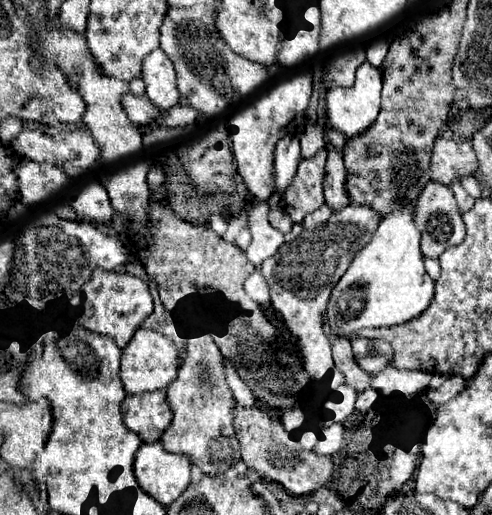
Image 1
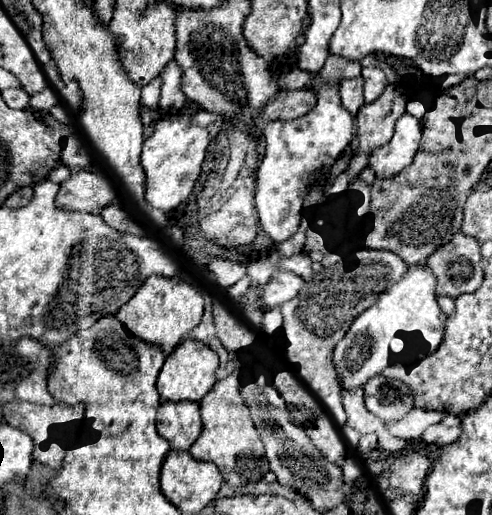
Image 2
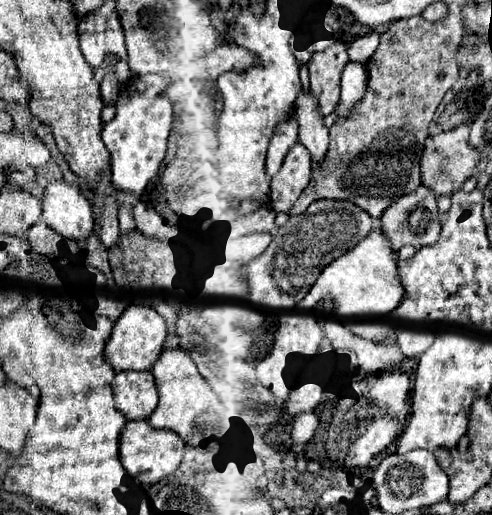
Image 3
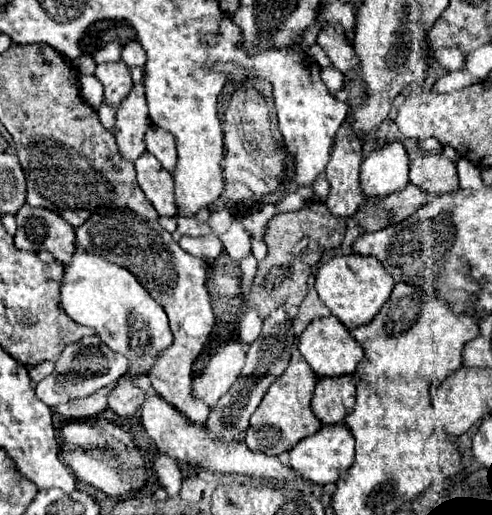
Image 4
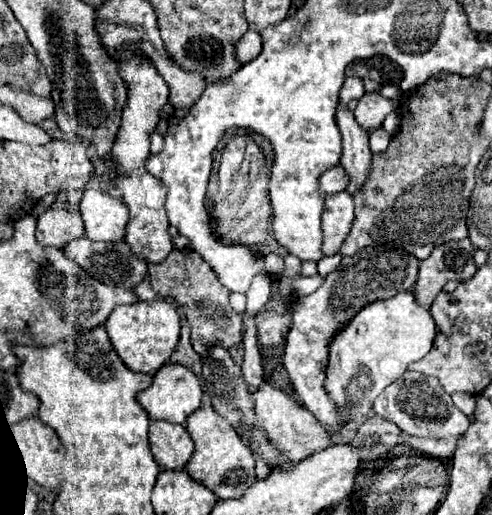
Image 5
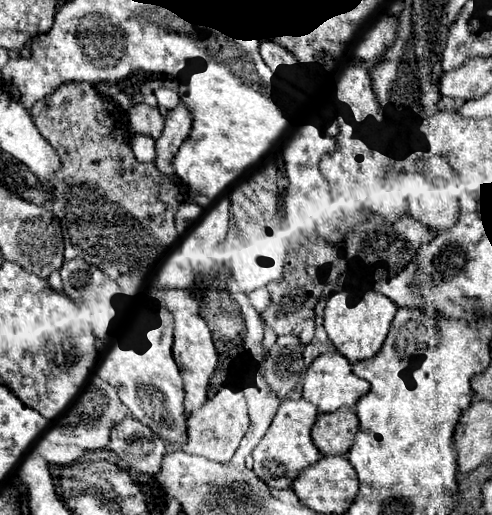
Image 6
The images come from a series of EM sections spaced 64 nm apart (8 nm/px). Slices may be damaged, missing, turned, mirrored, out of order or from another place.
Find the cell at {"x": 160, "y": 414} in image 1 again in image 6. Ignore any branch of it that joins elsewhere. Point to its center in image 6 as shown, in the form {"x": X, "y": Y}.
{"x": 332, "y": 433}

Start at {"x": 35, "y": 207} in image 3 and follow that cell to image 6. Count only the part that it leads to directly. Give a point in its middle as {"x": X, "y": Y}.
{"x": 438, "y": 210}

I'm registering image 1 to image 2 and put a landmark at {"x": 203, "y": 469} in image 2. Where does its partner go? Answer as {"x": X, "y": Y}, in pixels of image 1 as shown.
{"x": 173, "y": 457}

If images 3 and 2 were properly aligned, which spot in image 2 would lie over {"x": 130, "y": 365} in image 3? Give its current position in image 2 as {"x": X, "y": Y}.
{"x": 177, "y": 393}

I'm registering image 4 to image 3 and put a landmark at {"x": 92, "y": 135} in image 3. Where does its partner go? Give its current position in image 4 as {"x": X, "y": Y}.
{"x": 351, "y": 111}

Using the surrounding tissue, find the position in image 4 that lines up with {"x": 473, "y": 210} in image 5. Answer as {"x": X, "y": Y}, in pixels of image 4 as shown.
{"x": 19, "y": 178}

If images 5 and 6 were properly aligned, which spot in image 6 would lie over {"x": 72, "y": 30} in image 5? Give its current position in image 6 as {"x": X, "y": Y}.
{"x": 415, "y": 7}

